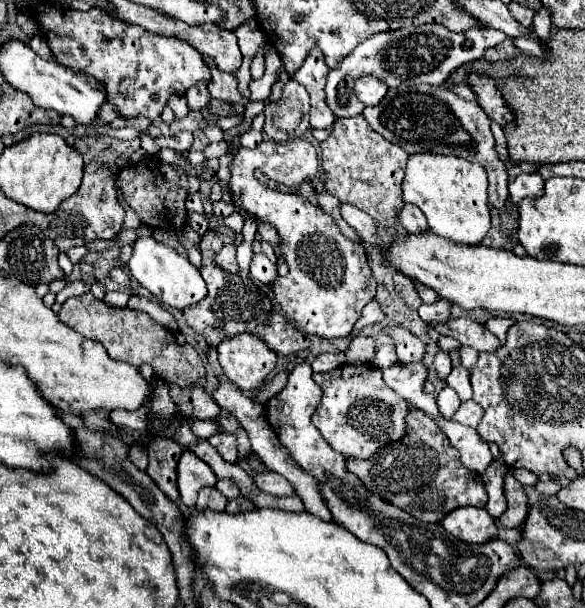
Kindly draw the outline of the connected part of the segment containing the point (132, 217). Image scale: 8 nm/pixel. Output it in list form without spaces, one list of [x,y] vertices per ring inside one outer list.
[[[118,190],[118,197],[122,207],[124,207],[124,211],[126,211],[126,219],[124,219],[124,229],[126,229],[126,227],[132,227],[132,225],[138,225],[138,223],[140,223],[140,217],[138,217],[138,213],[130,209],[130,205],[128,205],[126,201],[124,201],[123,195],[120,190]]]

